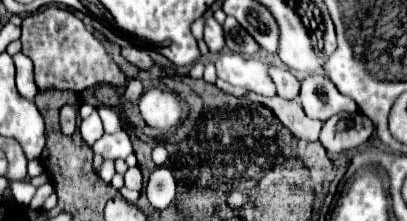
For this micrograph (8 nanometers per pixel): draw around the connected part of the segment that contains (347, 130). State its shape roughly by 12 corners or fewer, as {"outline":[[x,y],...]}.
{"outline":[[338,113],[320,143],[332,153],[364,145],[376,125],[364,113]]}

